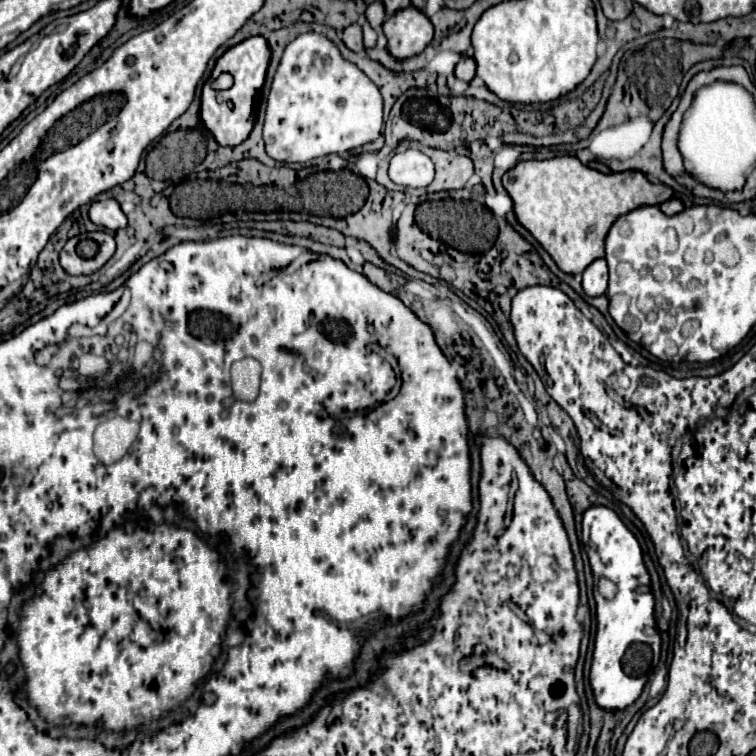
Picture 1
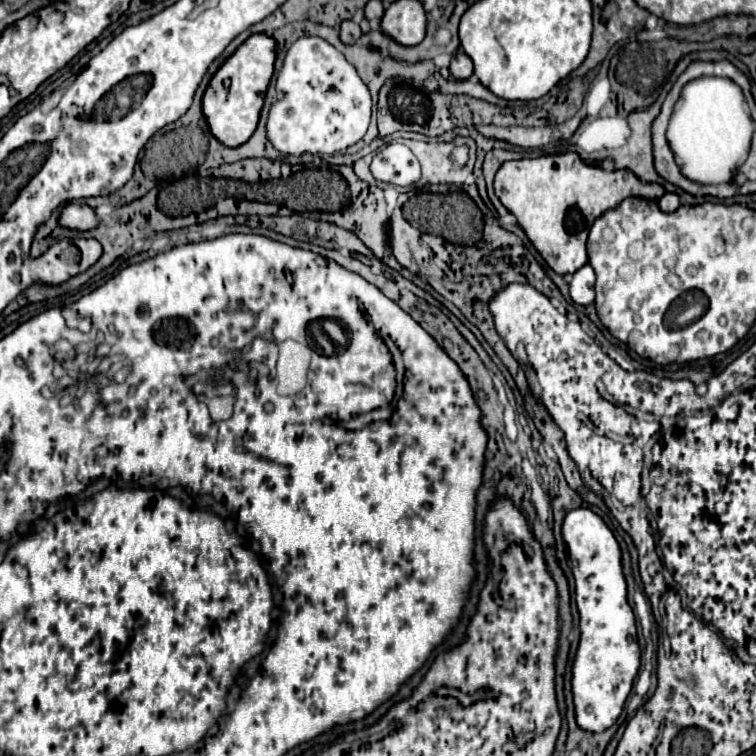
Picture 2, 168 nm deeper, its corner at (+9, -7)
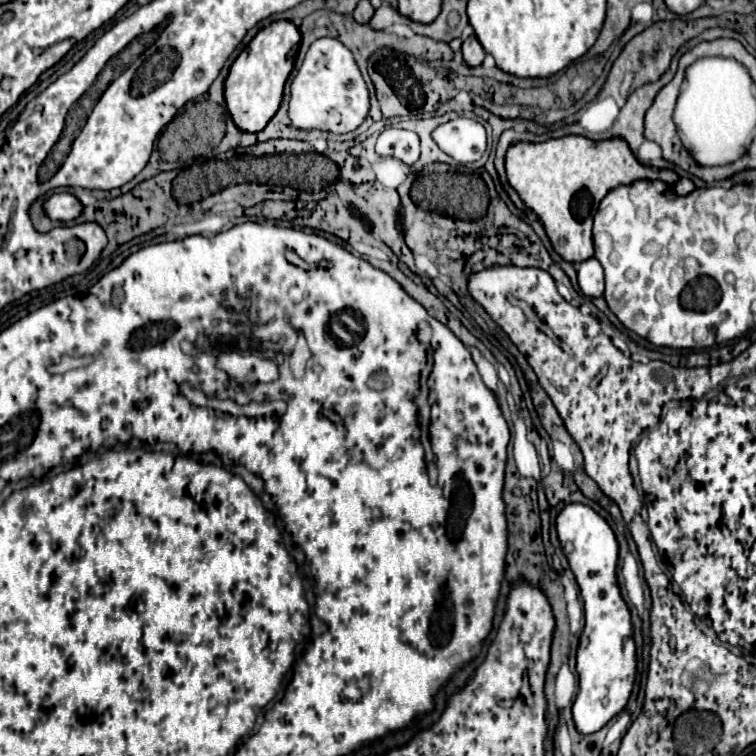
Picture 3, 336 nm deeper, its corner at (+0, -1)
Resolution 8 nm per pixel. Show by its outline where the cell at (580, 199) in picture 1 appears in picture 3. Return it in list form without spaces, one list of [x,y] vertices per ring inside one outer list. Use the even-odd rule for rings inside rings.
[[[564,135],[542,143],[528,143],[528,141],[512,143],[506,151],[506,175],[508,183],[518,191],[522,201],[540,217],[556,253],[570,263],[580,263],[594,255],[592,217],[604,195],[618,185],[630,185],[638,179],[660,179],[660,169],[642,165],[628,149],[628,143],[620,141],[620,137],[592,141],[580,135]]]

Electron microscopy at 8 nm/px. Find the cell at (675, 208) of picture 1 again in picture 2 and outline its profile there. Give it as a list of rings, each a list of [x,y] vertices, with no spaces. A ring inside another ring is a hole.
[[[665,193],[665,195],[657,201],[657,205],[659,205],[659,209],[661,209],[663,213],[673,213],[673,211],[677,211],[677,207],[679,207],[679,197],[677,197],[675,193]]]

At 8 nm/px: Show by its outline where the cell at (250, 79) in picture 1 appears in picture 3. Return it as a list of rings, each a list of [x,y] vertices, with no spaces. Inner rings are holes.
[[[274,21],[260,29],[258,35],[236,57],[226,79],[224,99],[234,123],[242,131],[258,133],[274,117],[282,103],[284,85],[294,69],[294,49],[300,45],[300,29],[292,21]]]

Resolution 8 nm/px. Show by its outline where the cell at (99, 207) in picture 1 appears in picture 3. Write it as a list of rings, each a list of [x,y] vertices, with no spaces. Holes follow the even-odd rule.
[[[54,193],[44,201],[42,209],[52,221],[72,221],[82,213],[80,201],[70,193]]]

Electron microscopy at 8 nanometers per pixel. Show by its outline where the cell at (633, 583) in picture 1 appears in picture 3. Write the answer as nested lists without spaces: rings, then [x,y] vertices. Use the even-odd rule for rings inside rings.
[[[570,503],[556,517],[558,541],[566,547],[566,559],[580,587],[584,601],[586,625],[578,645],[578,695],[572,705],[572,717],[578,733],[590,735],[602,729],[618,715],[634,687],[636,679],[636,647],[632,639],[630,611],[620,595],[616,581],[618,541],[610,525],[588,505]]]

